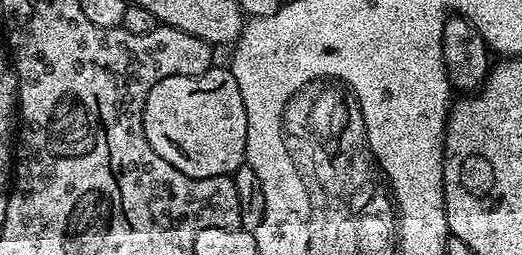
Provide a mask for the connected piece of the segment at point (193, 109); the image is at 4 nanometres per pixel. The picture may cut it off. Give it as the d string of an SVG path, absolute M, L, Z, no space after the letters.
M213 66L200 76L170 76L157 82L157 86L149 90L145 102L143 136L157 155L177 166L181 174L189 174L193 178L234 174L247 158L247 119L245 102L241 98L241 90L237 90L237 78L233 78L230 67Z

